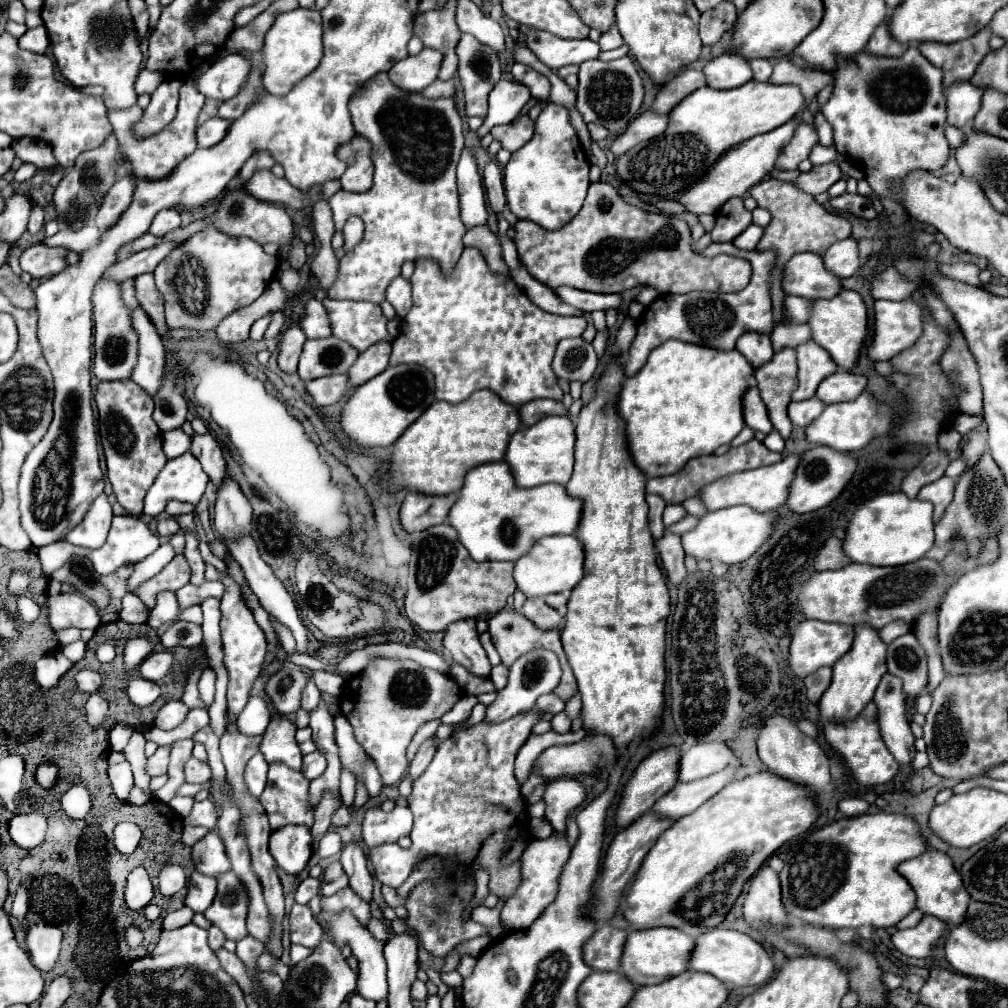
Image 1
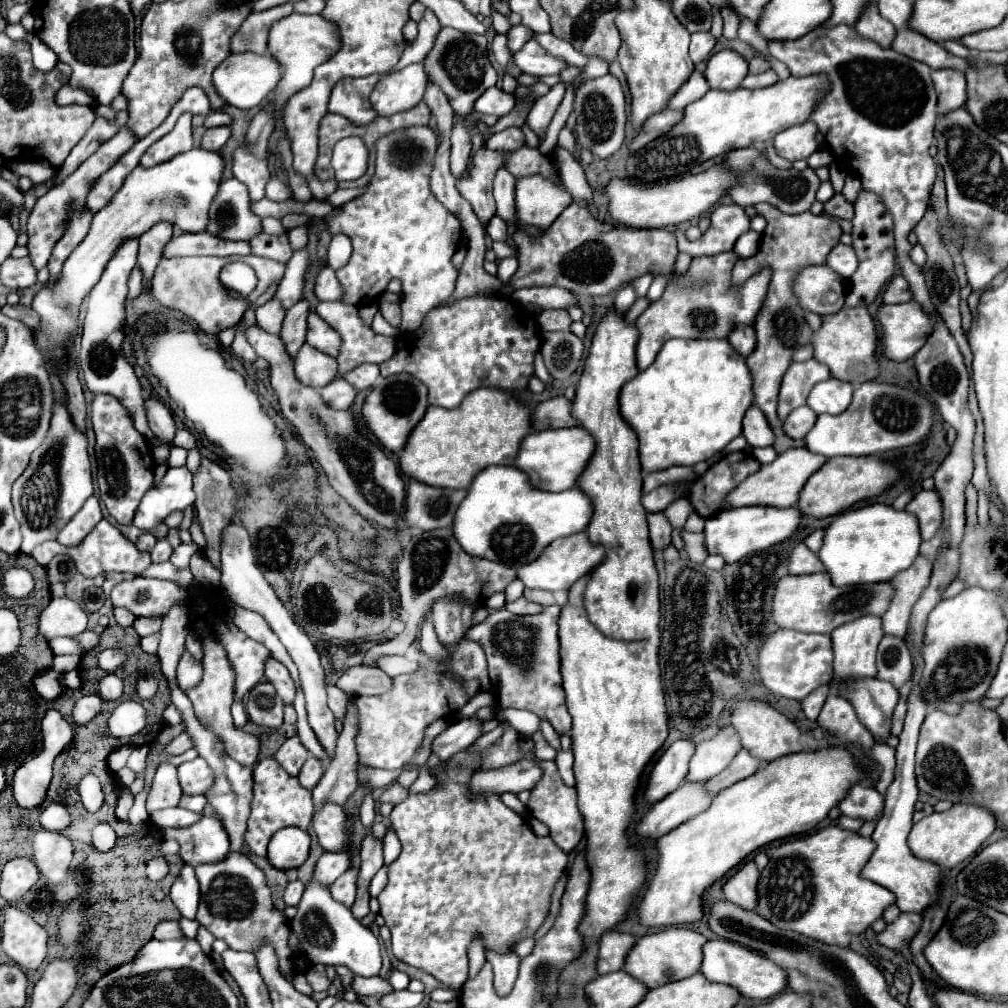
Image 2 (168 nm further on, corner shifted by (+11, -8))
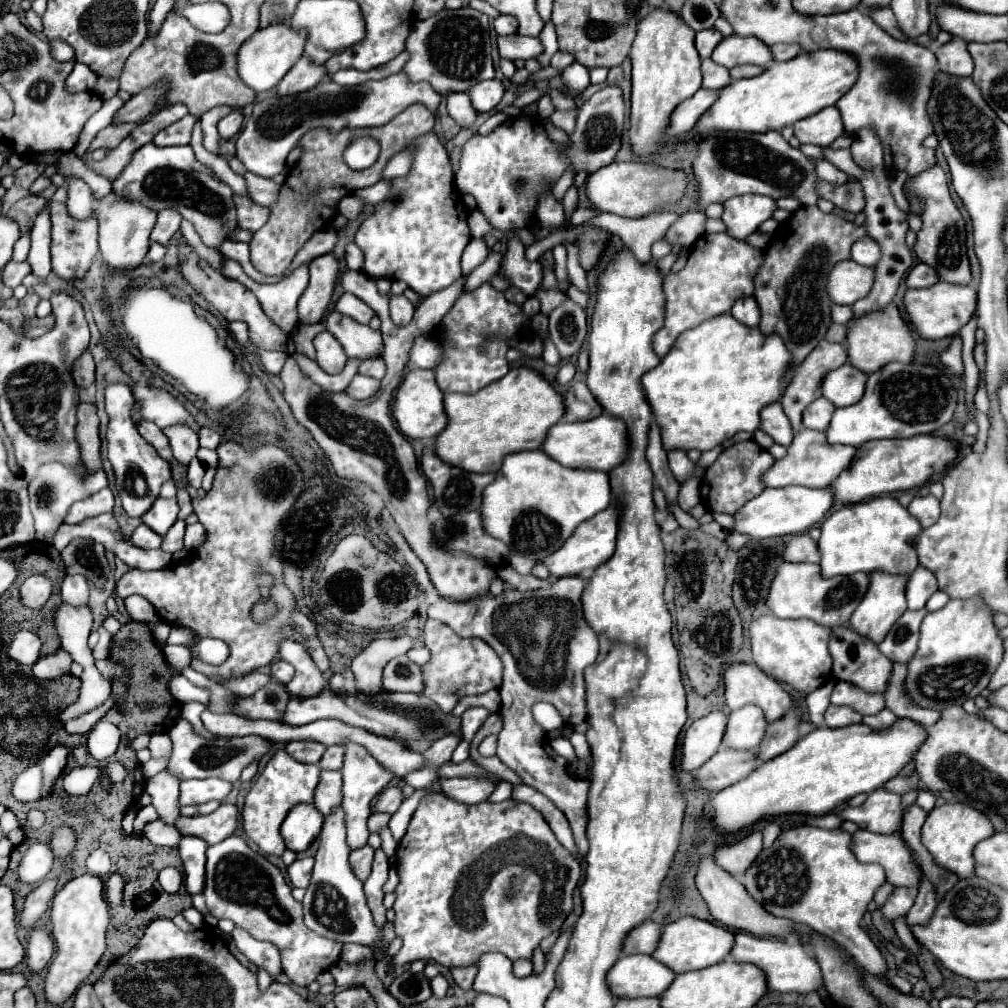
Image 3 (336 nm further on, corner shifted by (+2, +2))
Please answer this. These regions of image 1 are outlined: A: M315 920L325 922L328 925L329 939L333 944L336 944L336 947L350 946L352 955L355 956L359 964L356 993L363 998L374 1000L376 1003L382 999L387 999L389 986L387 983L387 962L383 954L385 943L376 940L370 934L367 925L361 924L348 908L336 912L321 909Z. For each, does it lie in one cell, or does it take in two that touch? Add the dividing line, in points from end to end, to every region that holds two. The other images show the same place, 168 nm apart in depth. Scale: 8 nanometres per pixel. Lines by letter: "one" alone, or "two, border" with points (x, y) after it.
A: one

